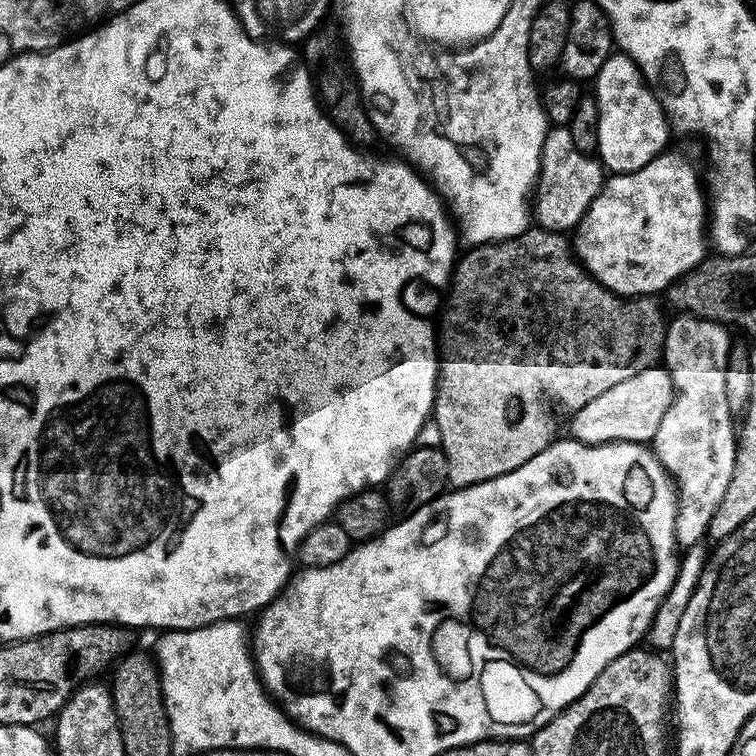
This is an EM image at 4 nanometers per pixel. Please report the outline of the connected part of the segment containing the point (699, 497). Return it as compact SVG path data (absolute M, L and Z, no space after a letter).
M676 314L667 321L664 333L663 367L672 373L672 384L676 388L676 397L672 399L666 418L662 418L662 426L658 426L658 434L650 442L660 464L672 477L678 493L678 509L676 511L676 543L692 548L700 539L705 539L710 518L714 518L714 510L718 510L718 502L726 495L726 486L730 486L730 478L734 475L736 461L737 429L732 428L734 417L726 402L726 370L728 355L732 352L734 337L725 325L713 320L703 320L698 316Z

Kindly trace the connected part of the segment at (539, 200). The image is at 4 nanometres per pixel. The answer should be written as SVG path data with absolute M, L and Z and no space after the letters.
M567 126L549 127L542 146L540 176L536 179L534 195L530 200L530 212L535 223L555 232L571 233L588 212L590 202L598 198L605 179L606 172L599 159L574 146L574 138L570 138Z

